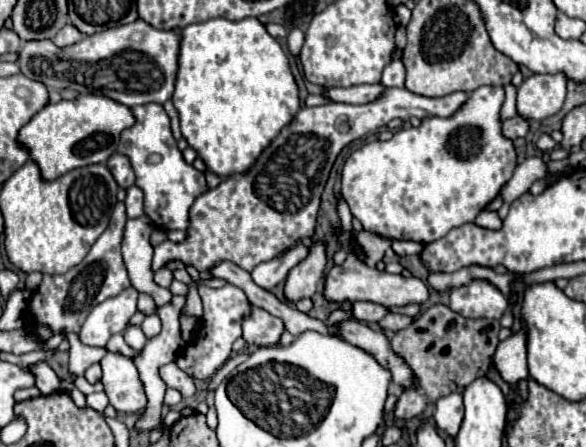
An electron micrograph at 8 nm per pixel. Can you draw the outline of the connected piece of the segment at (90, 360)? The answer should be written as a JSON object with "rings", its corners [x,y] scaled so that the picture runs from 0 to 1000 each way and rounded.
{"rings":[[[113,747],[119,761],[119,832],[126,841],[140,841],[143,828],[160,814],[171,810],[184,783],[181,779],[164,779],[164,774],[143,774],[137,765],[137,756],[130,747]]]}

